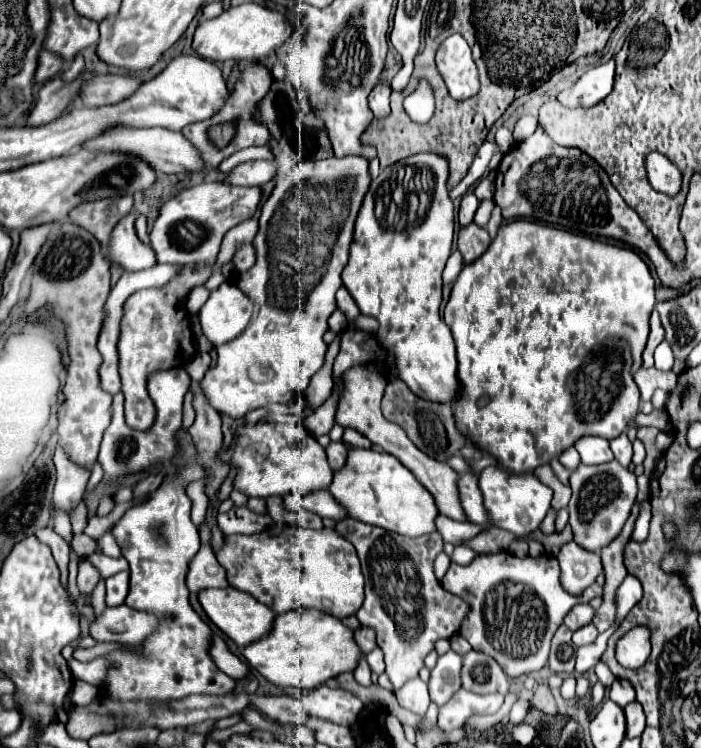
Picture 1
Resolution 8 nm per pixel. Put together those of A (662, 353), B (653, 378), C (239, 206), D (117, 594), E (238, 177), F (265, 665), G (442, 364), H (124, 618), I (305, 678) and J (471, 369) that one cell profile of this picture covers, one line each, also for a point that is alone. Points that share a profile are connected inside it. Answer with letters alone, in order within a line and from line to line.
A
B
C
D
E
F I
G
H
J

